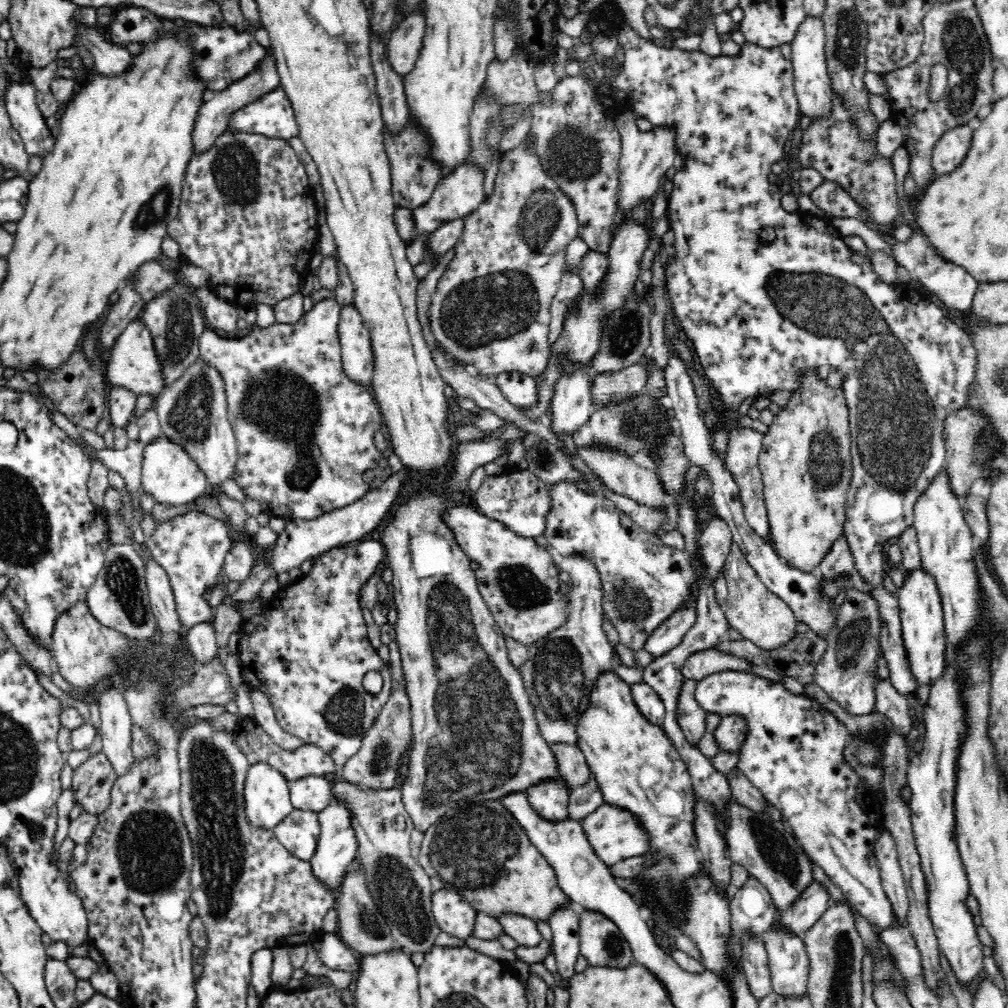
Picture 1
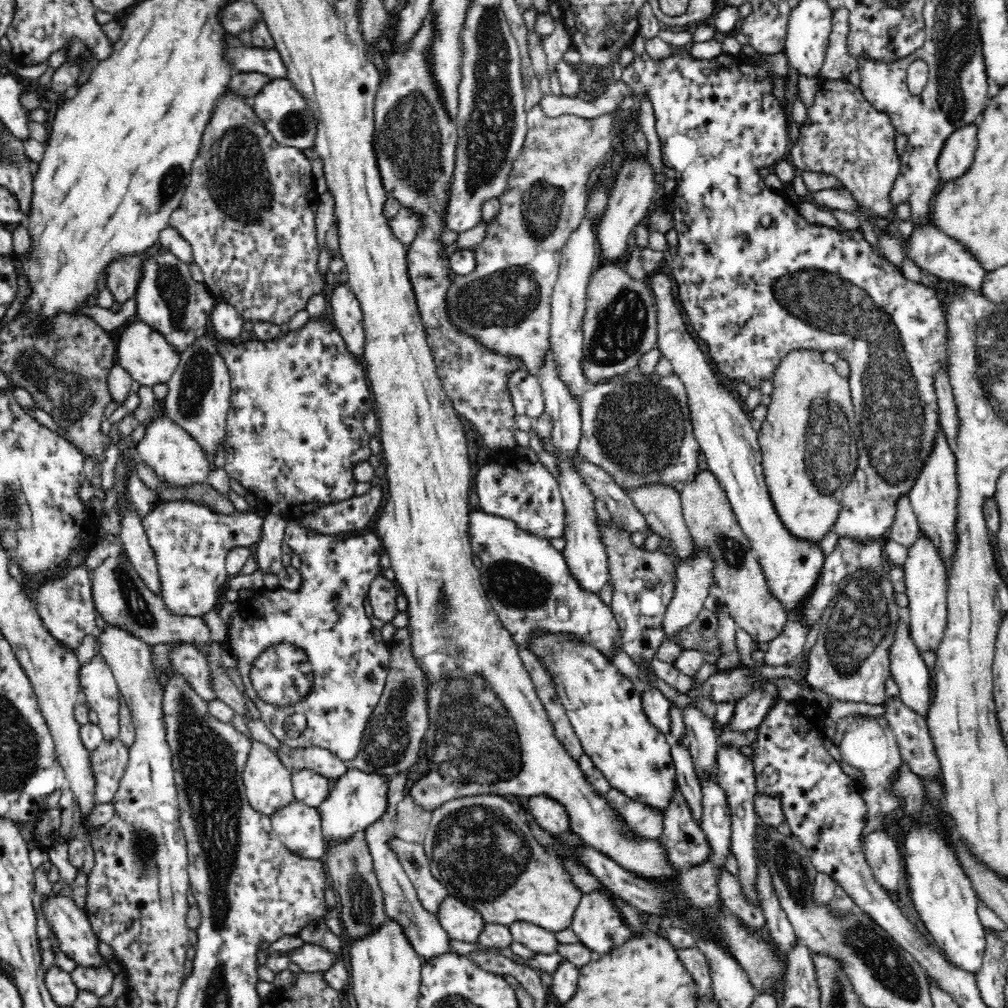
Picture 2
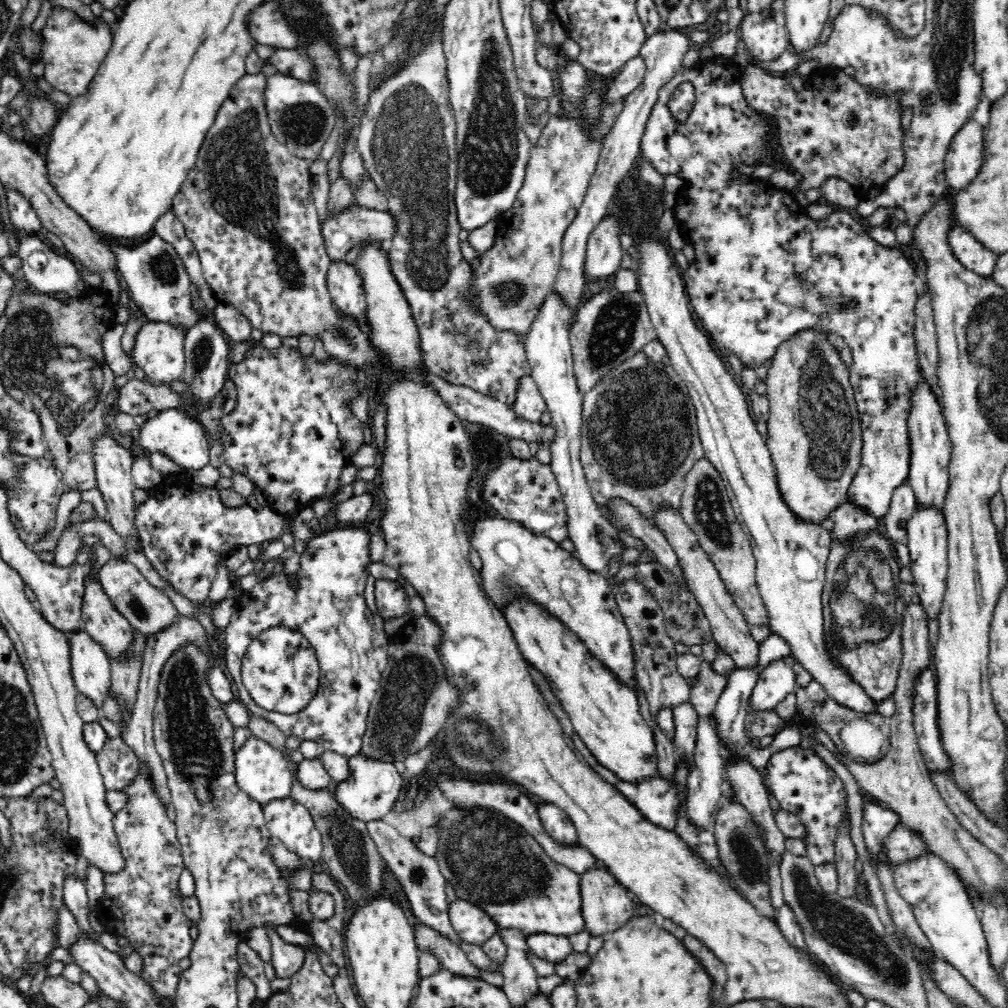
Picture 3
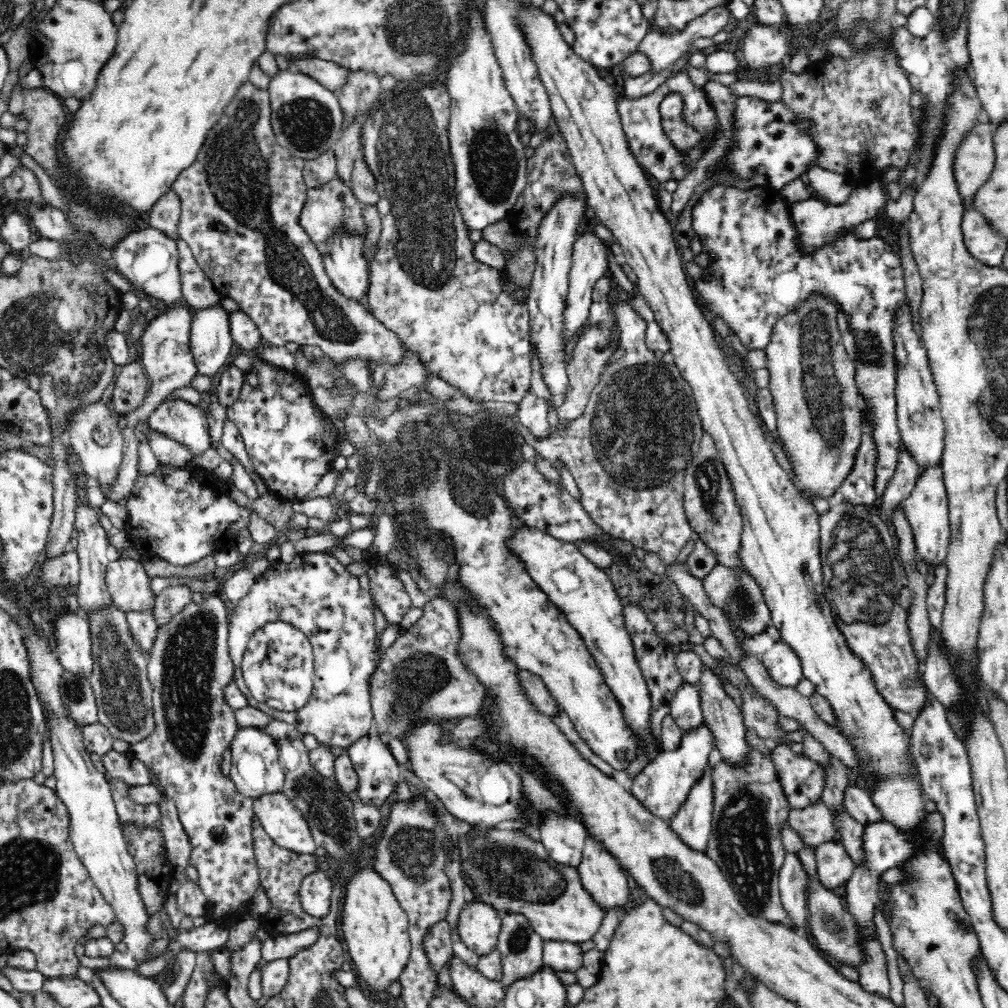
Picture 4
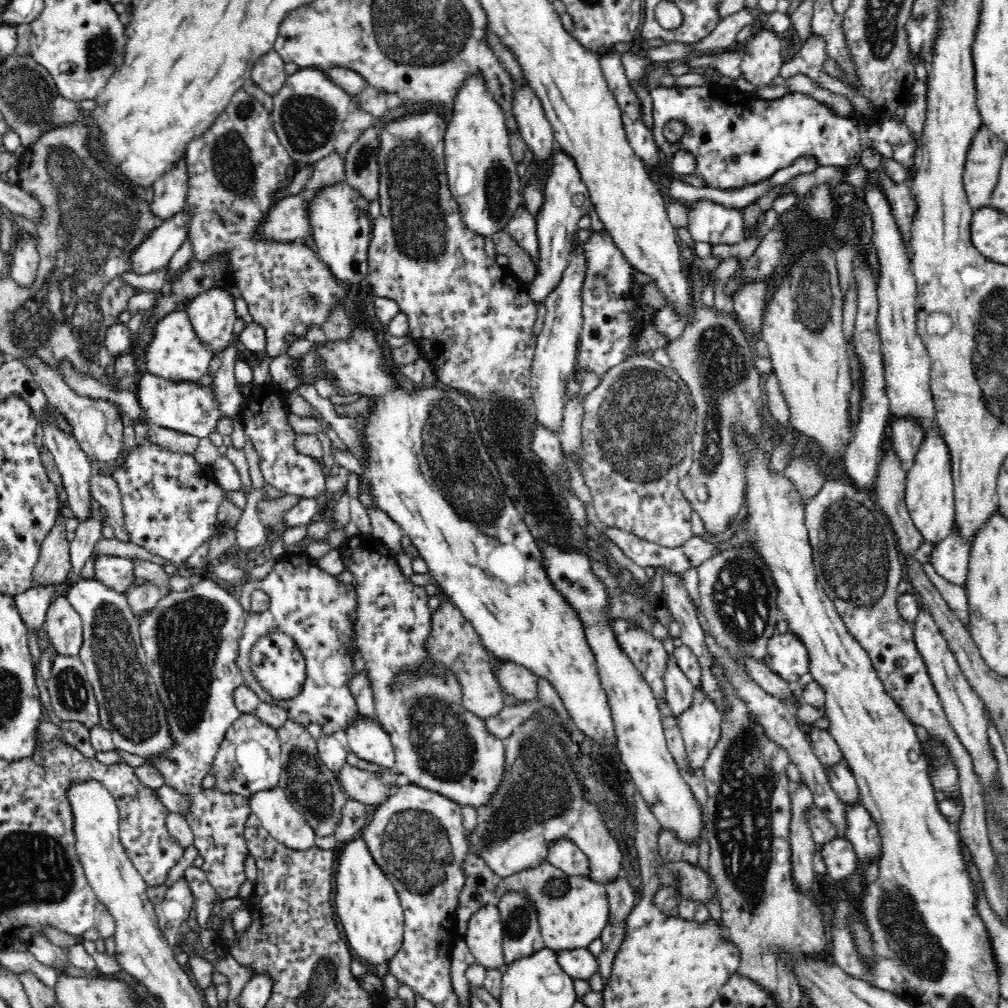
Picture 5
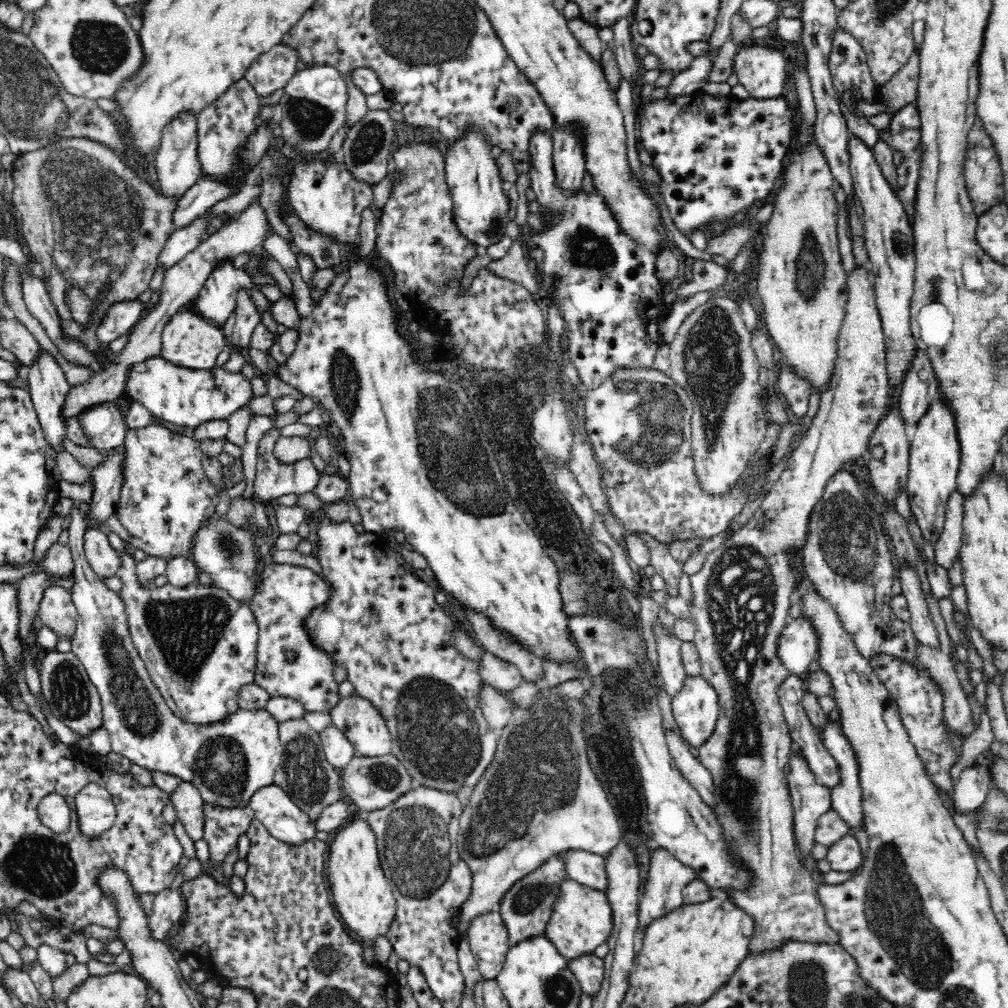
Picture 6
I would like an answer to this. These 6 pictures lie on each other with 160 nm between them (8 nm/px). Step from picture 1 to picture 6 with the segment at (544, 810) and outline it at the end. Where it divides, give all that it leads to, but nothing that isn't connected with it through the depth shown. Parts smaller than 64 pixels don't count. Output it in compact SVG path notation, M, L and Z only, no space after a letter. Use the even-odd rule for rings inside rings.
M566 850L560 854L567 860L566 871L572 880L589 889L608 890L608 875L602 855L582 850Z

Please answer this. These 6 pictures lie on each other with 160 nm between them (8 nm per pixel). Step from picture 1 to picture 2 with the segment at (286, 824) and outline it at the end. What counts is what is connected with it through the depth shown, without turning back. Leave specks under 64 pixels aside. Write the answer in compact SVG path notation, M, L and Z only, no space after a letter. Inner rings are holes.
M294 799L269 816L273 831L297 856L322 860L326 851L322 819L316 807Z

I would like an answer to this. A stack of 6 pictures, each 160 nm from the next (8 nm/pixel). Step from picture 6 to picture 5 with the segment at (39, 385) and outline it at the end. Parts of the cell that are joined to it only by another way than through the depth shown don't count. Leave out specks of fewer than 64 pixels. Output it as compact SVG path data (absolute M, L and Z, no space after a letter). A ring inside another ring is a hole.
M48 402L47 405L43 406L39 414L43 430L43 443L46 445L46 448L48 448L48 452L52 454L57 464L63 480L63 487L67 494L67 501L74 514L74 518L81 521L91 513L90 500L92 500L92 496L89 493L88 479L90 473L95 470L91 466L89 456L81 449L74 435L58 427L58 419L56 419L56 416L60 415L60 409L56 409L52 403Z

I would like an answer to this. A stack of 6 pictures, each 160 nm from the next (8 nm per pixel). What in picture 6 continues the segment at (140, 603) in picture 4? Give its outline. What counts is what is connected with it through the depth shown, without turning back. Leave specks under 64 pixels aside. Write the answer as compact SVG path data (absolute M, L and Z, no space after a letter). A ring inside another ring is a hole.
M87 526L83 538L86 560L98 577L116 576L121 560L118 552L110 544L108 535L100 532L98 527Z

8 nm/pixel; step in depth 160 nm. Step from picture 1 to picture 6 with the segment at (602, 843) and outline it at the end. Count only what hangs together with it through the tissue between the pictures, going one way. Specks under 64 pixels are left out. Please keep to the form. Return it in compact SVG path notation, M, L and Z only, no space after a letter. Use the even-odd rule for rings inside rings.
M687 674L680 690L671 698L674 719L682 738L698 748L712 734L719 718L716 689L701 674Z

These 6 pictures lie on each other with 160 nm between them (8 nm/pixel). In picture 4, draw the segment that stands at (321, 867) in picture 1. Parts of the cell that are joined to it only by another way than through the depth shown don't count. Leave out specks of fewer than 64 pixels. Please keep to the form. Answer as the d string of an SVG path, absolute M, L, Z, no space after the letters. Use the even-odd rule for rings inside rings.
M362 735L346 748L345 752L350 757L354 769L360 777L358 792L352 794L352 798L360 799L362 803L382 805L386 798L394 792L396 784L400 782L398 775L400 774L400 764L392 754L387 741L379 735Z

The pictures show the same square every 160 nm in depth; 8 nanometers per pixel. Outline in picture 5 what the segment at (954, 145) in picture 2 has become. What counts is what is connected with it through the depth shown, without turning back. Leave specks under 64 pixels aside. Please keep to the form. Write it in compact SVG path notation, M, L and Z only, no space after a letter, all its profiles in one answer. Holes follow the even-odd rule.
M981 127L967 154L963 175L968 202L975 210L990 207L1004 163L1004 146L987 127Z

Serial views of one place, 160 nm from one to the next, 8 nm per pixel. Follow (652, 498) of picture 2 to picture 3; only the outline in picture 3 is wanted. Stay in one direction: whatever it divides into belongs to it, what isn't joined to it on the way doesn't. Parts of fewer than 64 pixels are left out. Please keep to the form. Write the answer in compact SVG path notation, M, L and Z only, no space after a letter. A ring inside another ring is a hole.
M660 510L656 514L658 528L666 535L668 542L674 547L674 551L680 557L680 565L684 569L684 575L690 583L690 589L696 601L702 607L709 626L712 628L713 640L734 662L736 668L742 670L756 670L759 663L759 649L761 644L756 642L750 634L751 627L747 619L742 615L734 598L729 594L724 582L720 579L714 564L708 558L706 551L699 546L697 536L692 529L683 521L680 513L675 510Z

